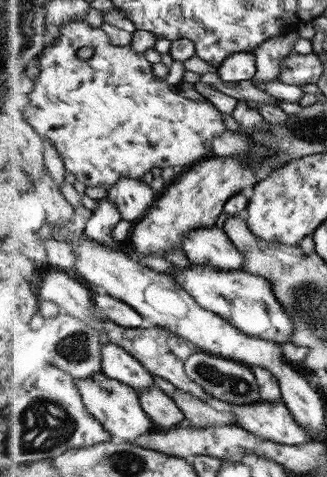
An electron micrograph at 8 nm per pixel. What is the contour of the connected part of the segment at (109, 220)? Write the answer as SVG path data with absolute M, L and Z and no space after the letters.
M107 197L99 202L94 218L89 221L85 233L89 235L89 238L107 246L117 246L117 239L113 237L113 233L123 221L121 208Z

